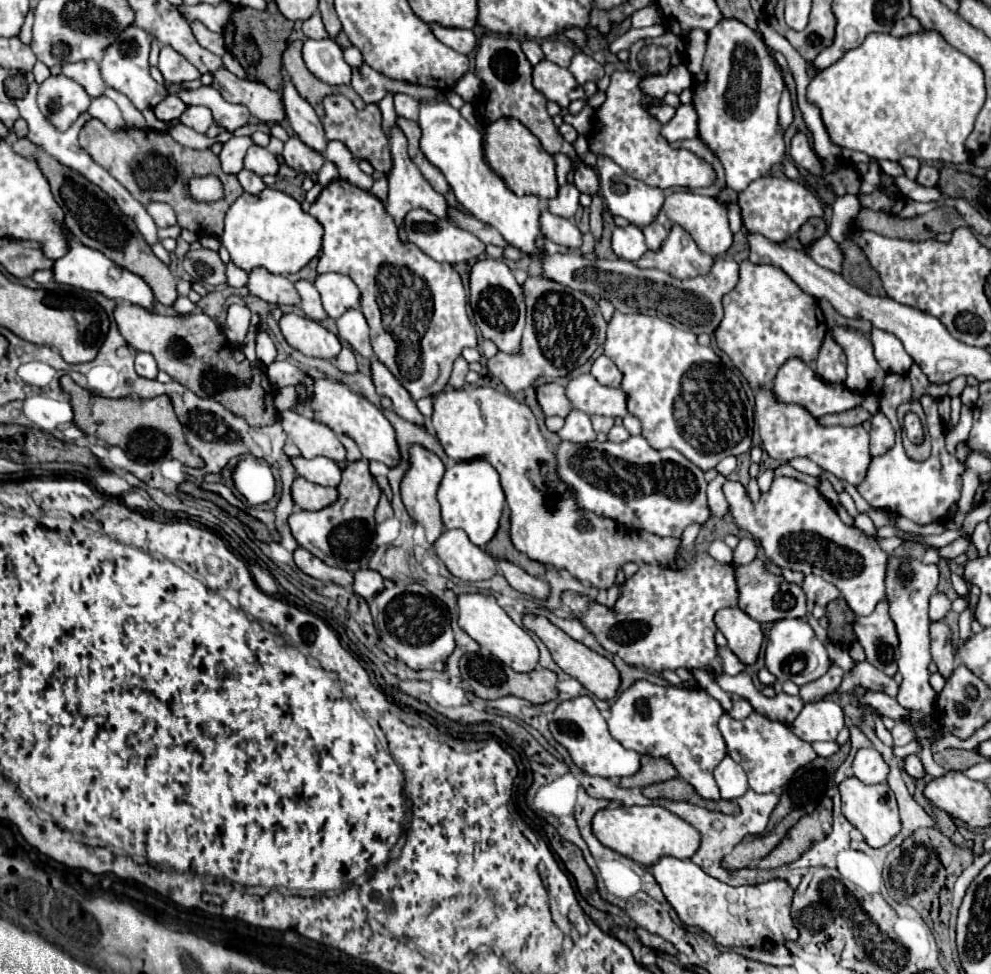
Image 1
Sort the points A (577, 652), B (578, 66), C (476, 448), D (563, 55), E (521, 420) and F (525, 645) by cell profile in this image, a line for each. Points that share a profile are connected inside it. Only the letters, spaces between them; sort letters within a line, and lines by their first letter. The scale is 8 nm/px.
A
B
C E
D
F

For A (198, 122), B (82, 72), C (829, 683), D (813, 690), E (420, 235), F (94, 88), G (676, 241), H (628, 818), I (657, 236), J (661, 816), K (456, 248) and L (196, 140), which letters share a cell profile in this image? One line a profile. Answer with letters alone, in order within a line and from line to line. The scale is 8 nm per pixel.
A
B F
C D
E K
G
H J
I
L

